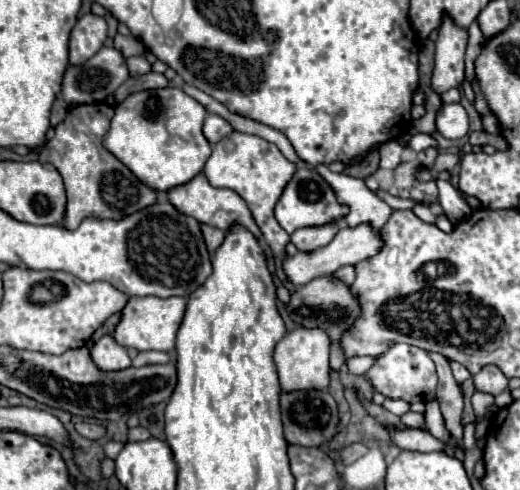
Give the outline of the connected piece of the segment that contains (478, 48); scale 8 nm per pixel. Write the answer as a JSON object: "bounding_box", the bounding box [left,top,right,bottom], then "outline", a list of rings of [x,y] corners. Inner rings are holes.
{"bounding_box":[465,21,487,85],"outline":[[[476,21],[468,28],[468,35],[468,46],[465,53],[465,80],[472,85],[475,77],[474,62],[482,51],[482,48],[484,47],[484,44],[486,44],[487,40],[483,36]]]}

